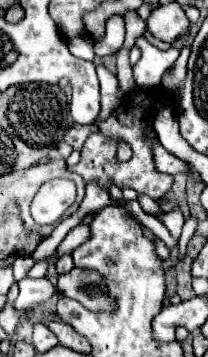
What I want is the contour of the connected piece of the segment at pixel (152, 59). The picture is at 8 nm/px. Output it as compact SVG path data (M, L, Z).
M144 35L136 39L136 47L140 47L142 57L134 65L134 81L138 87L154 91L160 87L162 75L174 65L180 51L174 47L170 47L168 51L160 51L154 45L150 45Z

